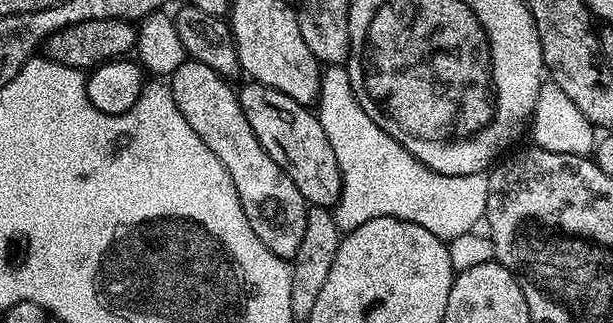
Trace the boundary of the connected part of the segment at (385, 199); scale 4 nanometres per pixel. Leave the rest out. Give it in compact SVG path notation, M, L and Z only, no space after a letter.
M329 65L322 70L323 78L319 88L317 116L325 135L329 139L329 147L333 147L333 155L337 155L337 167L343 176L343 196L338 208L359 209L359 217L396 217L409 223L417 223L425 227L425 231L433 231L433 235L444 239L452 239L462 233L472 232L486 218L487 200L489 199L489 183L487 173L473 175L445 175L429 168L417 160L409 150L397 139L390 137L357 103L351 80L343 65Z

